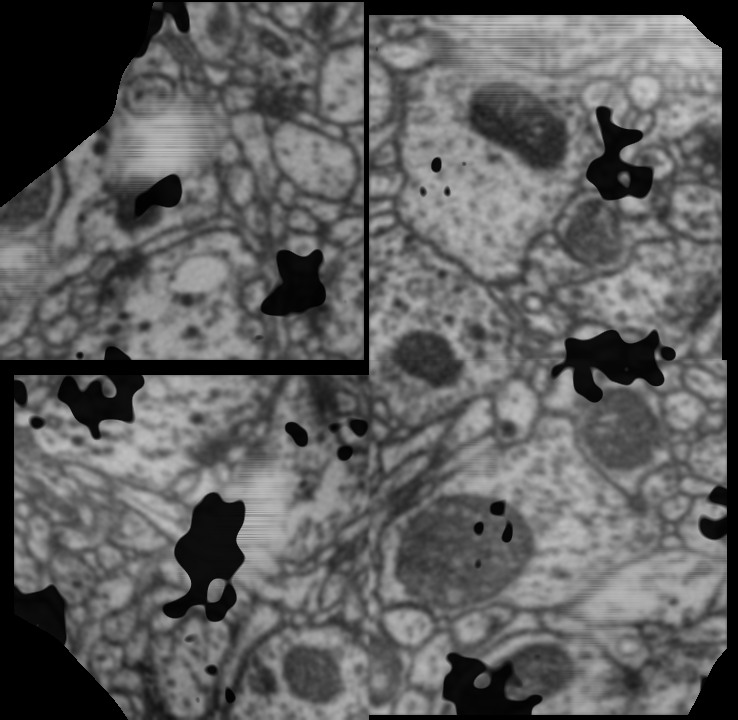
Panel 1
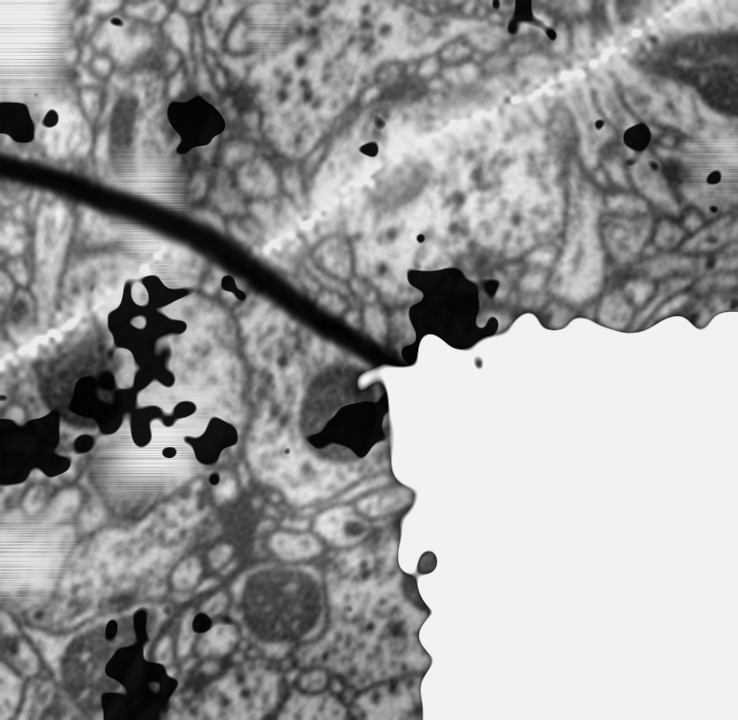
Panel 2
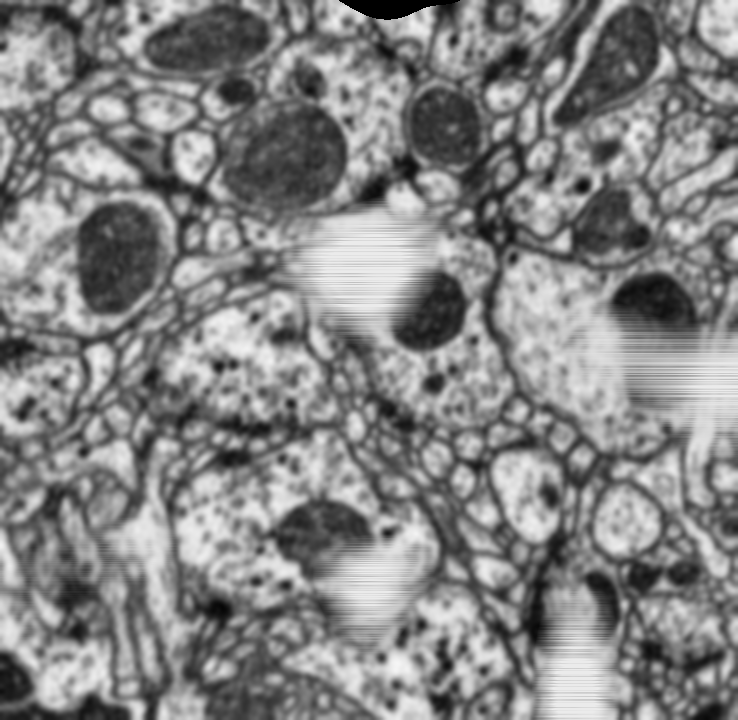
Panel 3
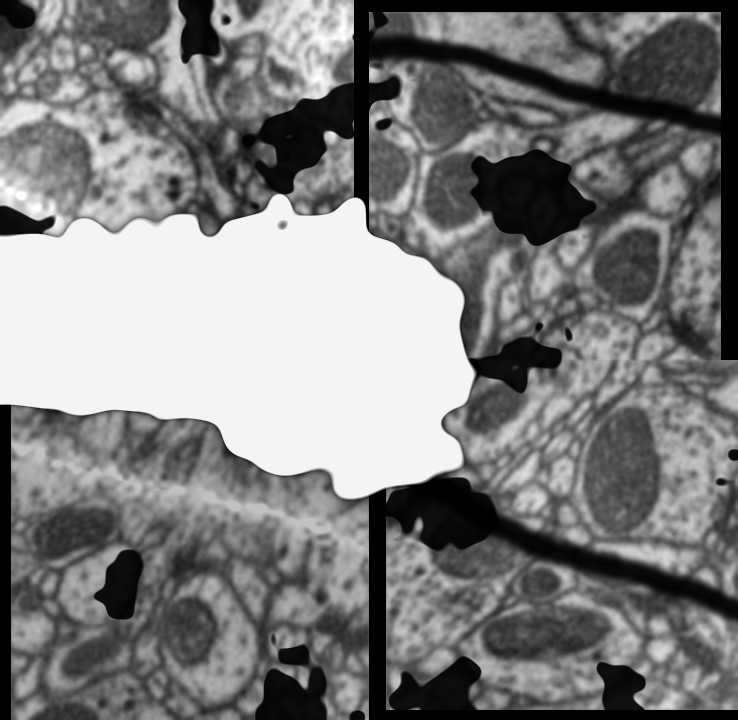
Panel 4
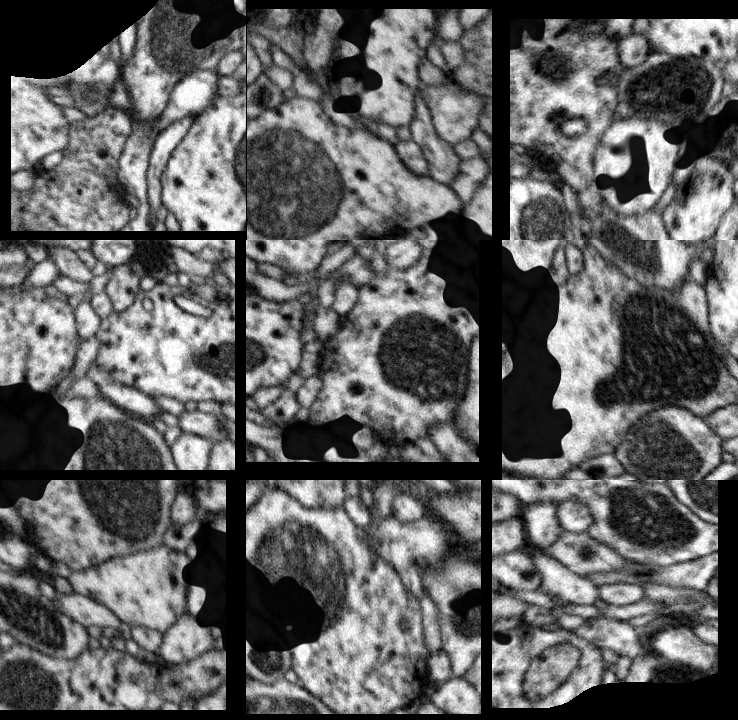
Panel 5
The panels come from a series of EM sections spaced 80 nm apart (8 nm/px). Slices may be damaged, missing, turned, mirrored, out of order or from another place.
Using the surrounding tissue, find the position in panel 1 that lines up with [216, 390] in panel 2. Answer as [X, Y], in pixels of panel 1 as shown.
[467, 245]

